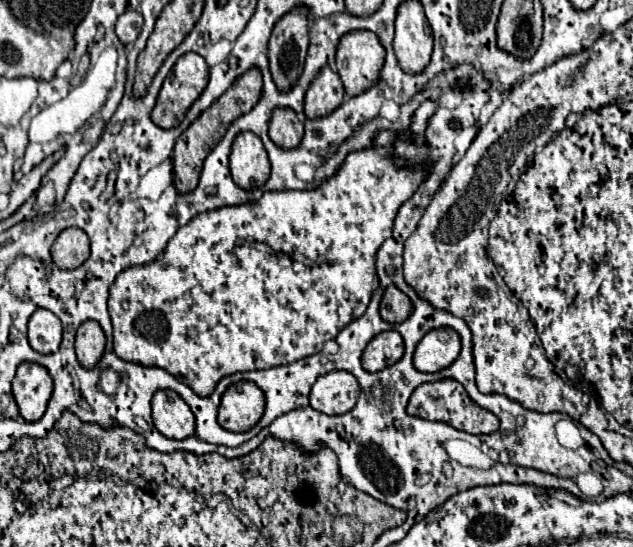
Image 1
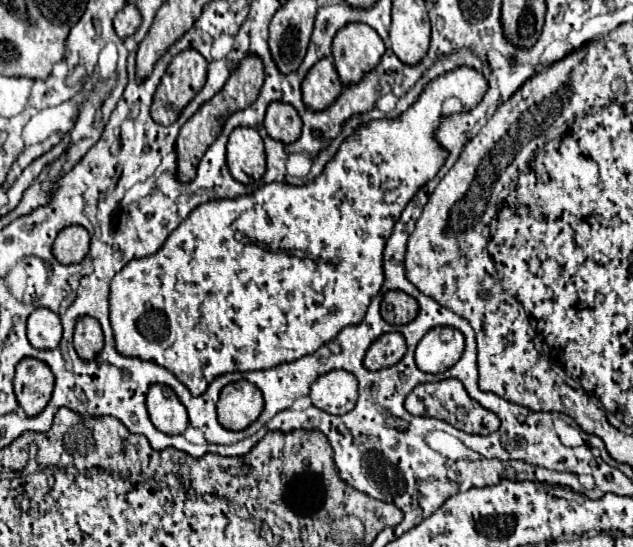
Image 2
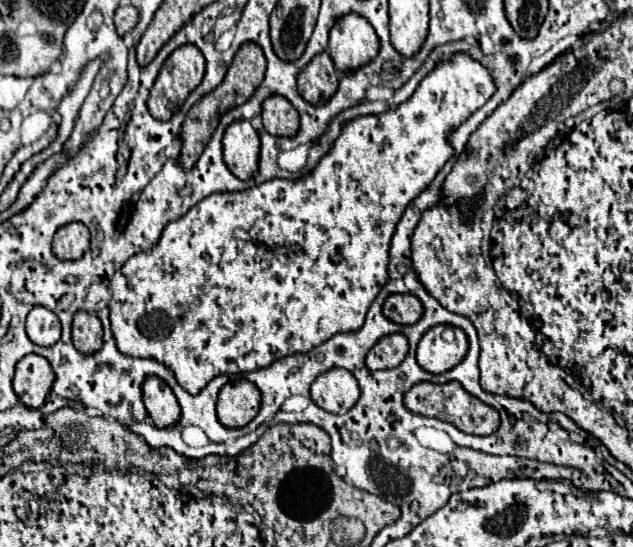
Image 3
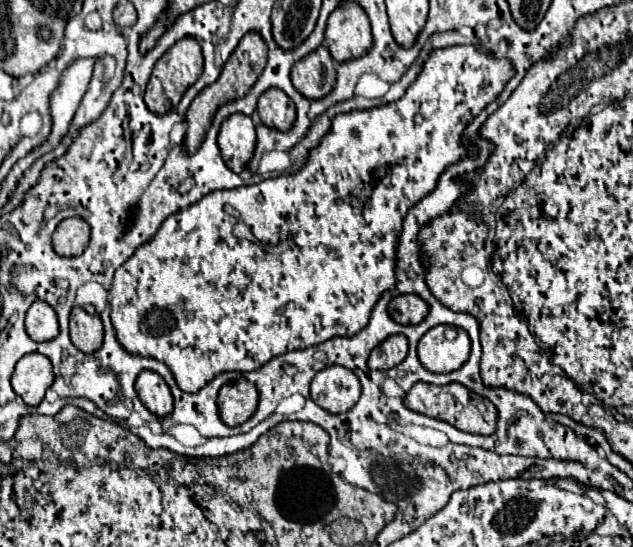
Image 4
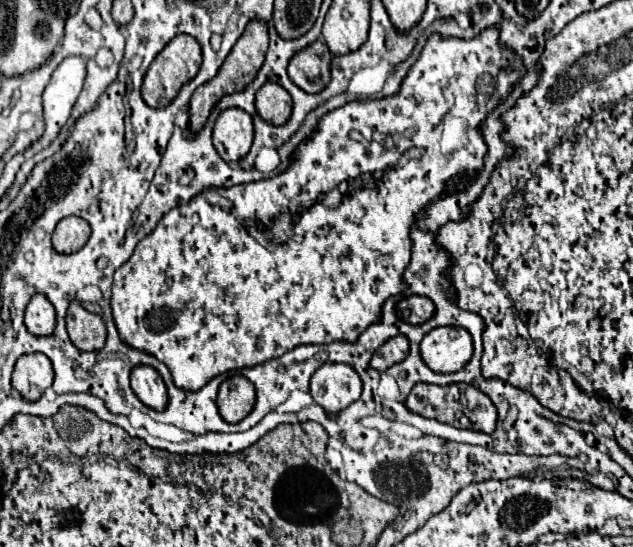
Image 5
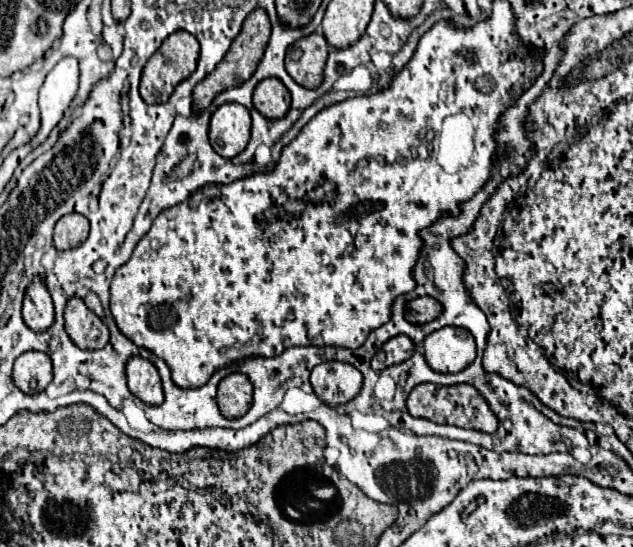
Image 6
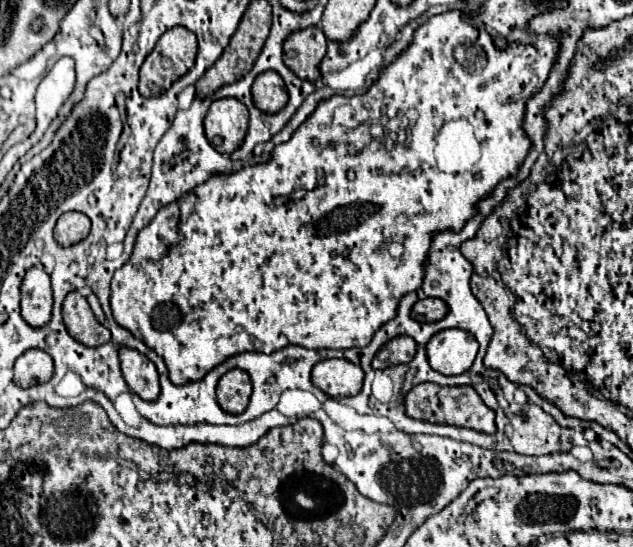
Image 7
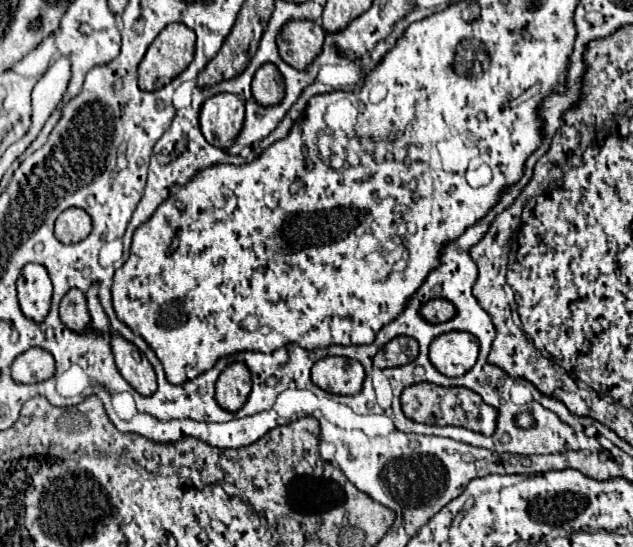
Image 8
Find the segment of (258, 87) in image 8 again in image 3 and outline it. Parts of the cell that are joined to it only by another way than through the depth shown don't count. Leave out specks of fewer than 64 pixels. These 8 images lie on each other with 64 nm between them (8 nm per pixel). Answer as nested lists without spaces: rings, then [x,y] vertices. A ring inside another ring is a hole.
[[[270,96],[262,104],[264,130],[272,136],[294,136],[300,128],[300,116],[296,108],[282,96]]]

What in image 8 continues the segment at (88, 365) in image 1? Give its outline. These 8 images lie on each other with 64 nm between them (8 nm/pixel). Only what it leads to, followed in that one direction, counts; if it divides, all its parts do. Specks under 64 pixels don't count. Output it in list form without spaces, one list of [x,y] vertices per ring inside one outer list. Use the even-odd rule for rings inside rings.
[[[78,288],[68,290],[68,294],[62,298],[62,302],[60,302],[60,320],[72,332],[78,332],[78,334],[90,332],[92,318],[90,318],[90,312],[88,312],[86,296]]]

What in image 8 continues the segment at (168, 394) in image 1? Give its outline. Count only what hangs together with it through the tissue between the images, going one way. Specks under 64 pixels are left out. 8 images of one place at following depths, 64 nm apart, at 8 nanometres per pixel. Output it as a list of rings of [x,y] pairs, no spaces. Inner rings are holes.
[[[112,336],[112,352],[116,366],[124,380],[142,396],[152,396],[158,388],[156,384],[156,372],[148,358],[138,352],[134,344],[128,344],[120,336]]]

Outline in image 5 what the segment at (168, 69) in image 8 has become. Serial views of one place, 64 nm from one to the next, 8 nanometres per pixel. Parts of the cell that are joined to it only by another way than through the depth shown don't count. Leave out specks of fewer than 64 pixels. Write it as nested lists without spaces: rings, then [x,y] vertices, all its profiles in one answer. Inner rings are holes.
[[[180,34],[174,40],[170,40],[170,44],[156,56],[156,60],[150,64],[144,76],[144,84],[142,84],[144,102],[150,108],[166,108],[178,96],[180,88],[198,74],[200,64],[202,64],[202,50],[196,38]]]

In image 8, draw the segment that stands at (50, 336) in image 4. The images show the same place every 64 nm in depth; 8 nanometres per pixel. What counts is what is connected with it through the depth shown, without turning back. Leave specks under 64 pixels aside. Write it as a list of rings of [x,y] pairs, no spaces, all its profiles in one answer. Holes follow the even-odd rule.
[[[26,264],[18,278],[18,300],[26,318],[40,324],[50,312],[52,282],[42,264]]]

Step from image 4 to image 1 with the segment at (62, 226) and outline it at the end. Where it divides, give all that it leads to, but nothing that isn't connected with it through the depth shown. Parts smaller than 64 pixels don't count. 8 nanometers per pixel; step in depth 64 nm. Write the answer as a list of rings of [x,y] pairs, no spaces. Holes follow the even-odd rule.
[[[66,228],[52,244],[52,260],[62,270],[74,270],[90,256],[90,240],[80,228]]]

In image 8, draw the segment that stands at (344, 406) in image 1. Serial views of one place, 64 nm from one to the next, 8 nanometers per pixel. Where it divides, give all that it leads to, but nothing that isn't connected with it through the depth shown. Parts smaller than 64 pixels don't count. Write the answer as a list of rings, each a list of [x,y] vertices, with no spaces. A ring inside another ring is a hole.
[[[328,356],[312,366],[312,382],[330,394],[358,394],[364,382],[364,368],[358,360]]]

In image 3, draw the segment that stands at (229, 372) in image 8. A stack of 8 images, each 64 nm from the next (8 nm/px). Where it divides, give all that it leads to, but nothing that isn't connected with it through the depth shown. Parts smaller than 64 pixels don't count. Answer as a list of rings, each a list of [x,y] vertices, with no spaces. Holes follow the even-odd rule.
[[[240,378],[236,382],[226,384],[216,402],[218,420],[226,428],[242,428],[250,420],[254,420],[260,412],[260,390],[248,382],[246,378]]]

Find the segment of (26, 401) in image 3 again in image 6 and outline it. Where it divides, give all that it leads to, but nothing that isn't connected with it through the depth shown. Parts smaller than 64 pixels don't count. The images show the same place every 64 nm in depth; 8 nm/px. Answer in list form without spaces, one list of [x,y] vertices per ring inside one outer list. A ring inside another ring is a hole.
[[[24,352],[14,362],[14,384],[24,394],[40,394],[52,382],[52,362],[44,352]]]

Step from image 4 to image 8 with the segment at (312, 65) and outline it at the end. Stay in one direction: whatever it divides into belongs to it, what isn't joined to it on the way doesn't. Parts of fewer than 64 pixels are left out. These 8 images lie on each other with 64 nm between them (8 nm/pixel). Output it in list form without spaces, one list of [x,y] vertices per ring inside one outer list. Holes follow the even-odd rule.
[[[294,20],[284,24],[278,36],[278,50],[286,64],[306,70],[322,52],[326,32],[316,22]]]

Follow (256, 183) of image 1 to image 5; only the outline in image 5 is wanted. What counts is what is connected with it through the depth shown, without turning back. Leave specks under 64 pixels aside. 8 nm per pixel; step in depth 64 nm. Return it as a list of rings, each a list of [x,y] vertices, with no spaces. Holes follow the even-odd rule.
[[[240,108],[224,110],[214,126],[214,146],[224,162],[236,166],[252,146],[254,126],[252,116]]]

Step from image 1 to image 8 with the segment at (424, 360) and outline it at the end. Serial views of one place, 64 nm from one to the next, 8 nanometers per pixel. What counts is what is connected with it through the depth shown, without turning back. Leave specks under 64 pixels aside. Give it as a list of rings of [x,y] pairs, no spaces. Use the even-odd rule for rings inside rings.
[[[446,332],[430,344],[430,362],[444,376],[466,374],[476,358],[480,344],[470,332]]]

